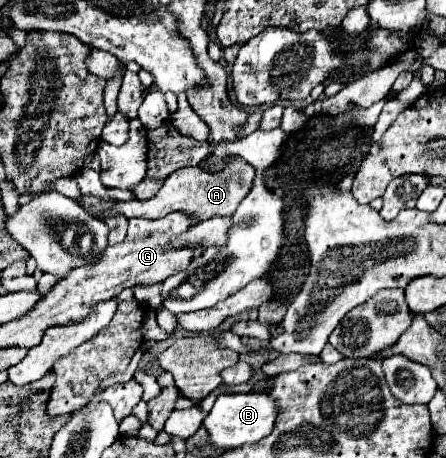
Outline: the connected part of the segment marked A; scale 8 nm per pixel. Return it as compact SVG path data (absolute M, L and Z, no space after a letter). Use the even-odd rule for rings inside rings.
M237 162L233 172L219 172L219 174L211 174L211 172L203 172L197 166L195 168L181 168L177 172L173 172L167 180L165 186L149 200L141 202L141 200L129 200L129 202L113 202L113 206L109 210L105 210L101 216L109 216L109 214L125 214L125 218L145 218L145 220L159 220L165 218L165 214L173 212L173 210L181 210L185 214L189 214L193 220L201 222L205 218L213 218L213 216L231 216L235 212L235 208L239 206L239 202L249 194L253 178L255 178L255 168L245 162L245 184L237 184L237 174L241 174L243 168L237 170Z

